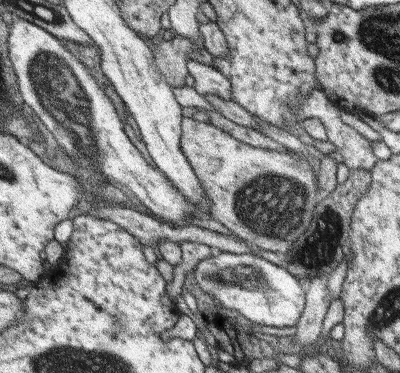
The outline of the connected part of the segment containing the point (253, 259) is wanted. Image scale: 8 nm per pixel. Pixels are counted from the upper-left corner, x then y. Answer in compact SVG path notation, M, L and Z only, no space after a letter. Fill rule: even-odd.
M220 252L202 259L193 269L202 293L217 299L221 307L235 310L249 321L269 327L294 326L304 307L304 286L281 268L255 254Z

